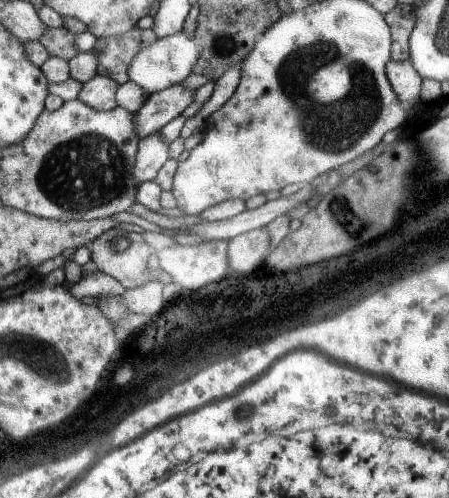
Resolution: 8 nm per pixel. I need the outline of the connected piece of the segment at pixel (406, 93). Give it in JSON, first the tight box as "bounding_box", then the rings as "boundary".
{"bounding_box":[387,58,423,106],"boundary":[[[409,58],[398,62],[389,59],[387,78],[393,91],[403,103],[410,106],[416,101],[423,78],[416,69],[413,69],[412,61]]]}

